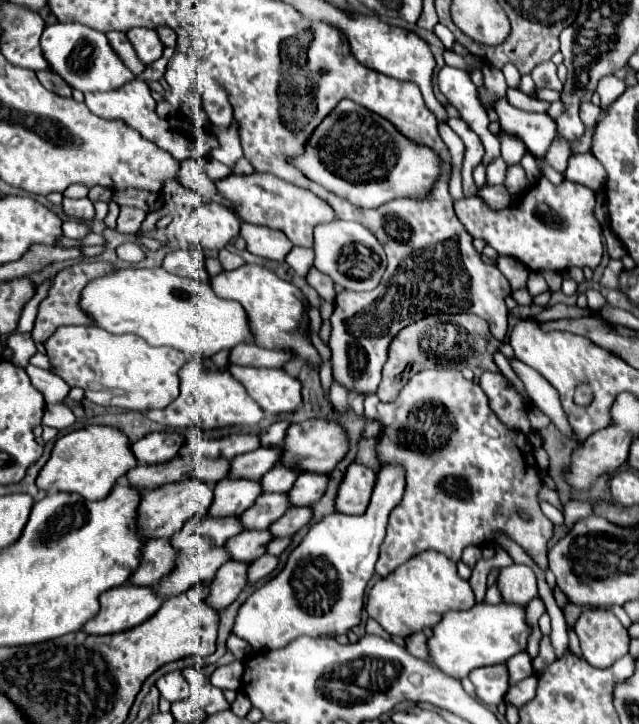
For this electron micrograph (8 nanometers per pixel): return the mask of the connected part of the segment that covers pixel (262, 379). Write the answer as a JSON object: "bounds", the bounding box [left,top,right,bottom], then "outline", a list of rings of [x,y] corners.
{"bounds":[229,366,303,412],"outline":[[[229,366],[229,372],[245,386],[247,394],[259,404],[263,412],[295,412],[303,402],[301,382],[279,368]]]}

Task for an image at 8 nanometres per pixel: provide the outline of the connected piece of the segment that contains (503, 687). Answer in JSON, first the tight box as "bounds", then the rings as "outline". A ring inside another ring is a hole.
{"bounds":[469,664,509,704],"outline":[[[505,664],[497,666],[483,666],[481,670],[473,670],[469,674],[469,680],[475,686],[475,692],[483,704],[501,704],[505,698],[505,692],[509,690],[507,680],[507,668]]]}

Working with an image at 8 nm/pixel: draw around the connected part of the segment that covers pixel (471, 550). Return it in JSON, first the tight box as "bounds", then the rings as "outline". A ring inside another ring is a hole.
{"bounds":[461,546,481,568],"outline":[[[469,546],[463,550],[463,556],[461,556],[461,562],[465,562],[469,568],[475,566],[475,562],[481,558],[481,548],[477,546]]]}

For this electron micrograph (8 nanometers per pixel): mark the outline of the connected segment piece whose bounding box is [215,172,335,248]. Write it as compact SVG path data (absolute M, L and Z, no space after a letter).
M229 174L227 178L217 180L215 186L223 198L229 198L229 202L237 206L237 214L243 222L281 230L295 246L313 248L313 228L335 218L333 208L325 200L273 174Z

